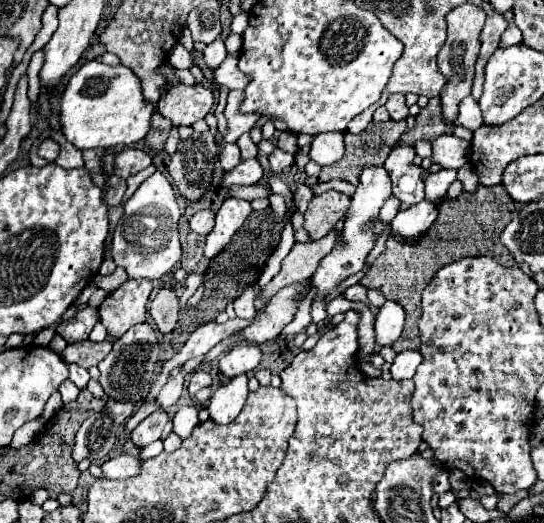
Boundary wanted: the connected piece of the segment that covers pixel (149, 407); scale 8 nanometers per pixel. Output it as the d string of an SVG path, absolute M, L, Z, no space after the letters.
M151 400L148 402L144 402L139 410L128 419L128 423L126 423L126 431L130 433L136 425L138 425L141 421L144 420L145 417L152 414L154 411L157 410L157 401Z

